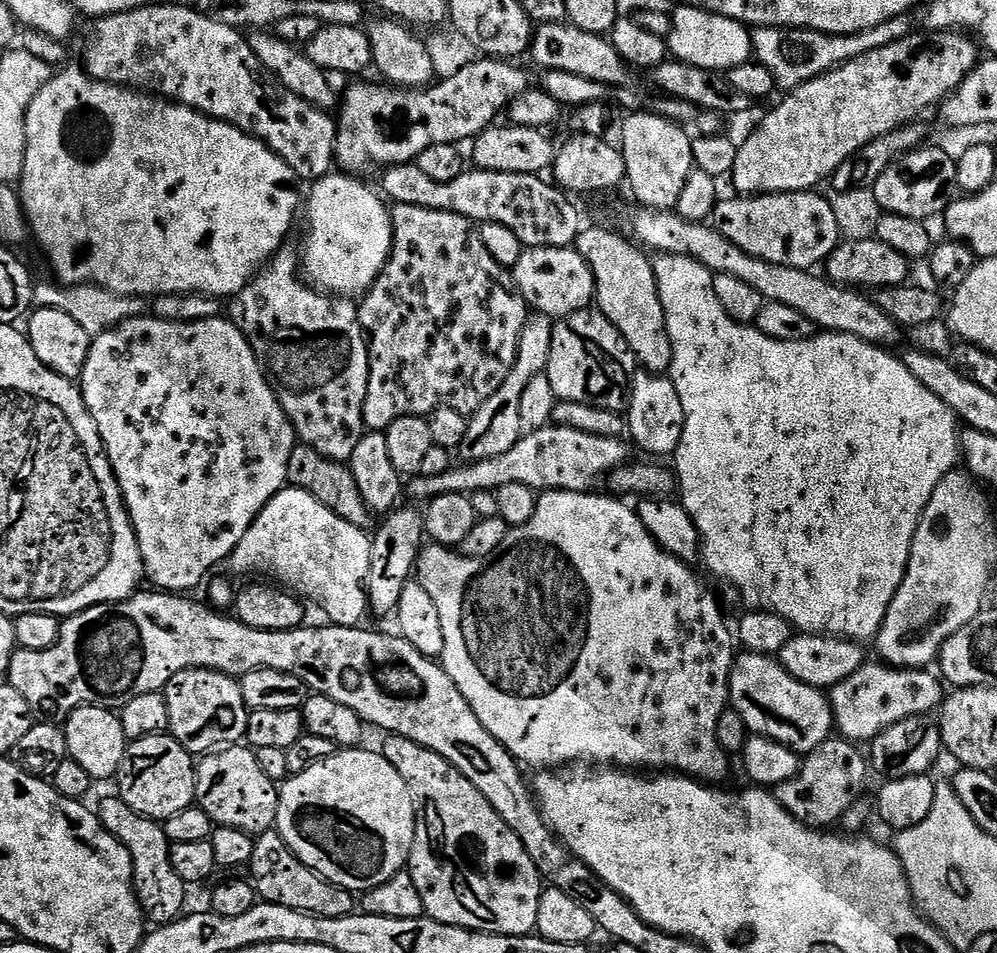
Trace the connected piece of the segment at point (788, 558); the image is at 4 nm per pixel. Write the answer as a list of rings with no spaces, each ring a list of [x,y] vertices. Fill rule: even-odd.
[[[660,254],[652,260],[652,269],[654,270],[654,278],[658,282],[658,294],[662,302],[662,310],[666,318],[666,330],[668,337],[672,343],[672,367],[670,369],[670,379],[673,386],[678,390],[678,398],[682,398],[682,410],[684,411],[684,429],[682,430],[682,438],[680,444],[676,447],[674,453],[674,471],[678,477],[678,500],[684,505],[686,511],[690,514],[690,518],[694,522],[694,526],[700,535],[700,551],[702,553],[702,561],[720,580],[725,580],[730,587],[736,588],[736,592],[742,599],[748,603],[749,609],[758,612],[773,612],[782,618],[786,618],[792,624],[793,629],[799,630],[804,634],[815,634],[818,636],[839,636],[842,640],[854,640],[857,642],[871,641],[880,633],[882,622],[886,618],[886,614],[890,610],[890,602],[894,602],[894,598],[898,594],[898,590],[904,581],[904,575],[908,569],[910,562],[910,550],[914,542],[914,534],[918,530],[918,522],[922,518],[922,514],[926,510],[926,506],[930,502],[930,498],[937,488],[938,482],[942,482],[942,478],[946,478],[946,474],[950,474],[957,467],[956,463],[961,463],[962,449],[960,447],[960,438],[962,435],[961,421],[950,410],[950,406],[946,406],[946,402],[942,402],[942,398],[938,398],[934,394],[930,394],[930,390],[926,390],[926,386],[922,386],[922,382],[918,382],[918,378],[914,378],[914,374],[910,374],[910,370],[906,370],[903,359],[899,355],[891,356],[891,351],[885,350],[883,347],[875,344],[868,344],[865,340],[859,340],[857,336],[847,336],[841,332],[824,332],[811,336],[809,340],[802,342],[778,342],[774,338],[766,338],[766,334],[762,334],[752,324],[739,324],[734,318],[730,318],[730,314],[726,314],[726,310],[722,310],[722,302],[718,302],[718,294],[714,294],[714,286],[712,285],[713,273],[706,266],[702,266],[694,258],[686,258],[685,256],[670,256]]]

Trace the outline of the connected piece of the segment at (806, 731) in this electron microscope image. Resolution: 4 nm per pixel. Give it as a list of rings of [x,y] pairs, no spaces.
[[[749,651],[737,655],[736,663],[732,666],[728,694],[731,707],[735,708],[738,714],[742,714],[749,733],[782,742],[787,748],[792,748],[798,753],[813,752],[833,735],[834,719],[831,699],[821,689],[806,686],[806,682],[798,682],[798,678],[794,678],[771,656],[759,656],[757,652]]]

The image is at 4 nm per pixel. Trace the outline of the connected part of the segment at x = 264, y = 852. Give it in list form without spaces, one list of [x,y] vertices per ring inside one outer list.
[[[275,830],[263,832],[261,836],[255,837],[255,842],[250,880],[256,885],[256,894],[261,901],[278,906],[290,906],[290,910],[302,910],[322,918],[342,918],[357,911],[357,897],[342,886],[331,884],[323,876],[307,868],[288,849],[279,832]]]

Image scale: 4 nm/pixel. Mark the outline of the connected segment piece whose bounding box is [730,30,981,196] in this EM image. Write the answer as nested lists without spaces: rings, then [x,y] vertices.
[[[949,30],[947,32],[925,31],[923,35],[913,34],[902,38],[898,42],[890,42],[890,46],[882,46],[878,50],[870,50],[870,54],[862,54],[850,62],[841,64],[839,68],[834,68],[830,72],[824,72],[821,76],[815,76],[810,82],[791,89],[785,95],[788,97],[773,112],[766,113],[764,121],[745,138],[744,144],[742,140],[742,143],[739,145],[738,158],[734,162],[734,170],[730,177],[730,183],[737,188],[735,191],[745,196],[763,196],[769,192],[806,192],[819,189],[821,187],[819,184],[823,180],[824,183],[831,181],[832,176],[838,170],[838,166],[842,166],[842,162],[846,162],[858,150],[862,150],[862,146],[874,142],[874,138],[882,138],[882,134],[890,134],[894,130],[903,128],[906,124],[919,121],[921,119],[920,112],[926,111],[931,104],[933,106],[939,105],[947,96],[952,95],[960,87],[962,81],[976,69],[976,65],[981,59],[981,49],[978,47],[977,41],[963,30]]]

